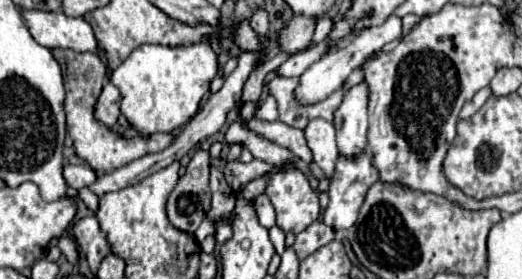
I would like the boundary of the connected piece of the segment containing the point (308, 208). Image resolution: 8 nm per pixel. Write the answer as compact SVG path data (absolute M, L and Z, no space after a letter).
M294 163L284 165L284 171L268 173L264 193L270 197L276 209L276 225L284 233L300 233L320 215L318 195Z

